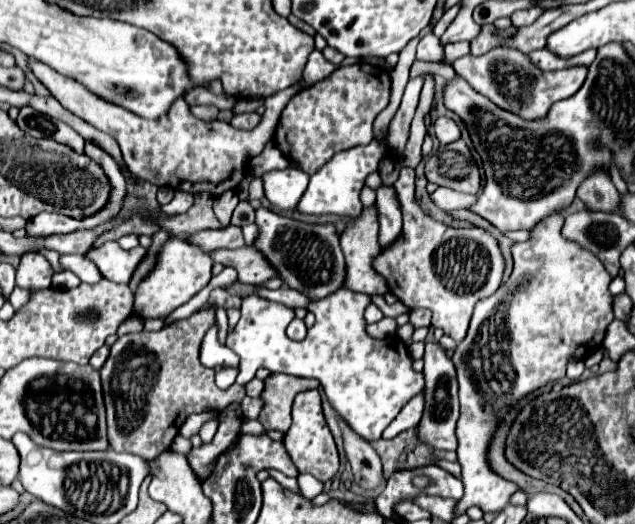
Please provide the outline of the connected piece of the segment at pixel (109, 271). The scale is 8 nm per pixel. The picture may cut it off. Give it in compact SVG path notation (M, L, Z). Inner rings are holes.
M105 242L101 246L89 248L85 254L93 260L93 264L99 268L99 272L113 280L113 282L129 282L135 266L143 258L147 250L143 246L137 246L133 250L123 250L117 242Z

